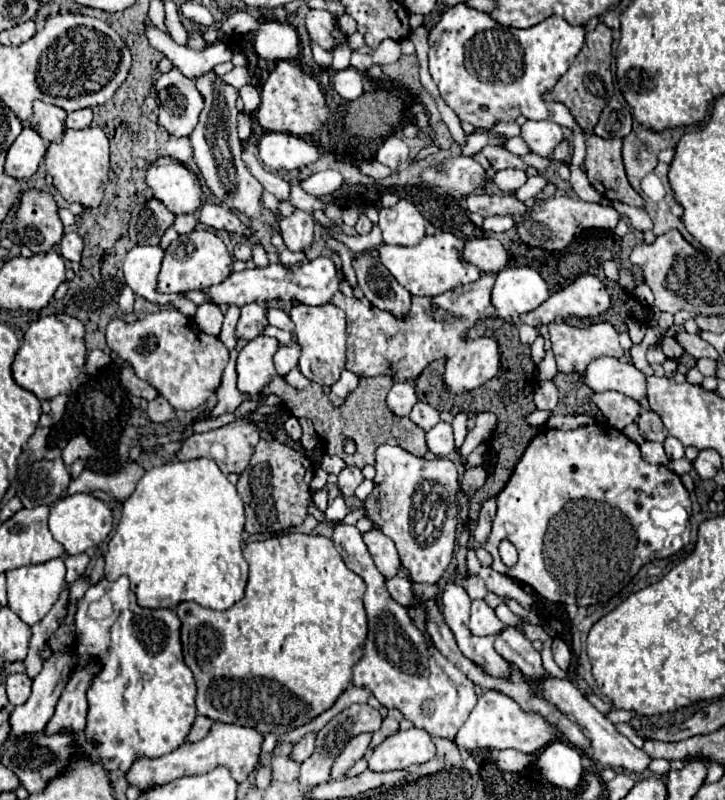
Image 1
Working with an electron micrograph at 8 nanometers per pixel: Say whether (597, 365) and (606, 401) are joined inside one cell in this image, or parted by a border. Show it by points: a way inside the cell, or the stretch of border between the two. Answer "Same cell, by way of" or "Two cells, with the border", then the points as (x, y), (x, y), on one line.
Two cells, with the border (595, 393), (607, 391), (621, 392), (622, 394), (625, 394), (626, 396), (629, 396), (630, 398), (633, 398), (637, 401), (641, 401), (643, 403)

